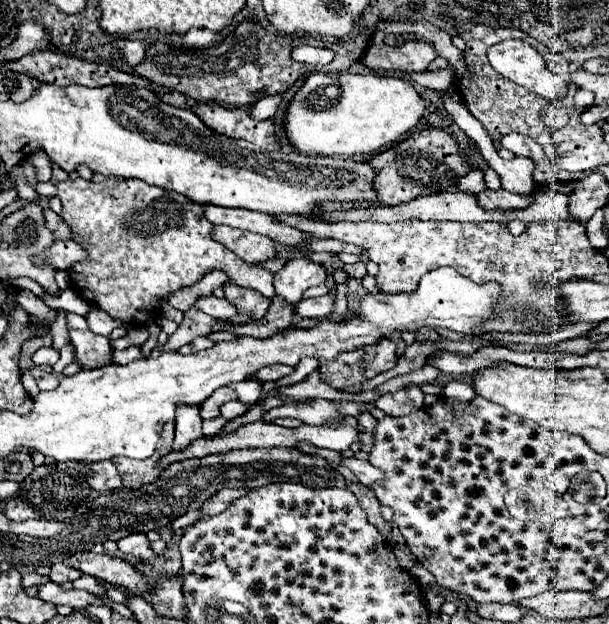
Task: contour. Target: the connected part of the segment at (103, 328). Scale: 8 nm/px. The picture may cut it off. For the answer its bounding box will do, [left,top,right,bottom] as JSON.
[85,304,134,336]

